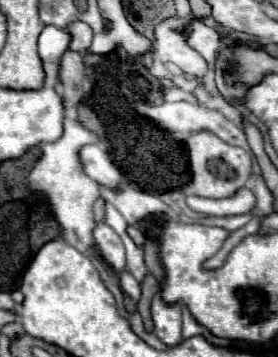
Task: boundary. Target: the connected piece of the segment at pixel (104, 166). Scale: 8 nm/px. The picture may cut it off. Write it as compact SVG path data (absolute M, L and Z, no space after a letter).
M86 144L80 148L80 164L84 168L84 174L88 174L98 184L118 188L122 182L120 170L112 164L108 152L98 144Z

